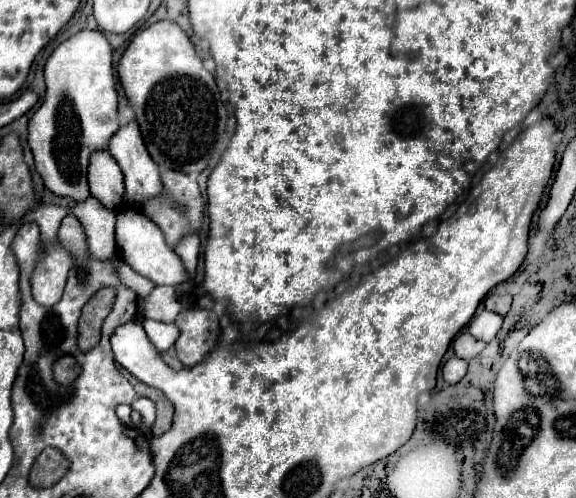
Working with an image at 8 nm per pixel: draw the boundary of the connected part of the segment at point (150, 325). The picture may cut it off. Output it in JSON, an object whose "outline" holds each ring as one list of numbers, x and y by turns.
{"outline":[[143,319,143,329,159,353,165,353,167,349,171,349,179,337,179,329,175,323,161,323,161,321,153,321,153,319]]}

